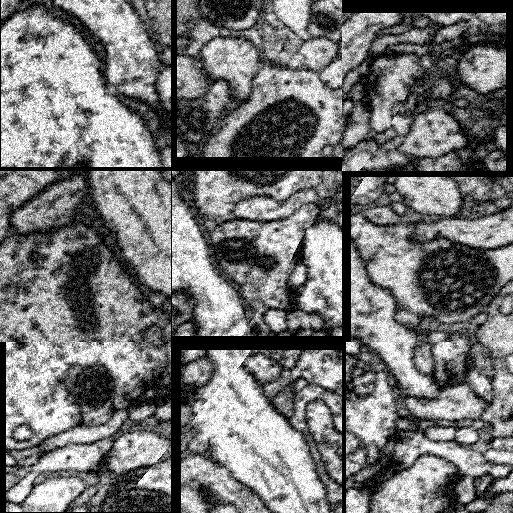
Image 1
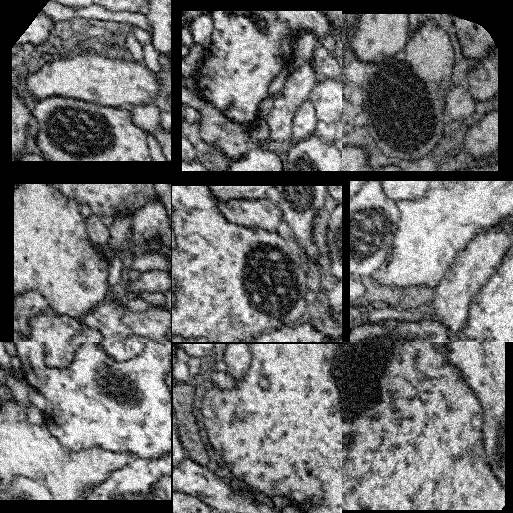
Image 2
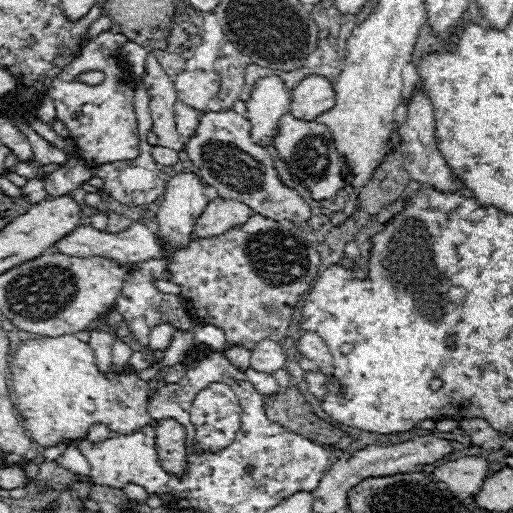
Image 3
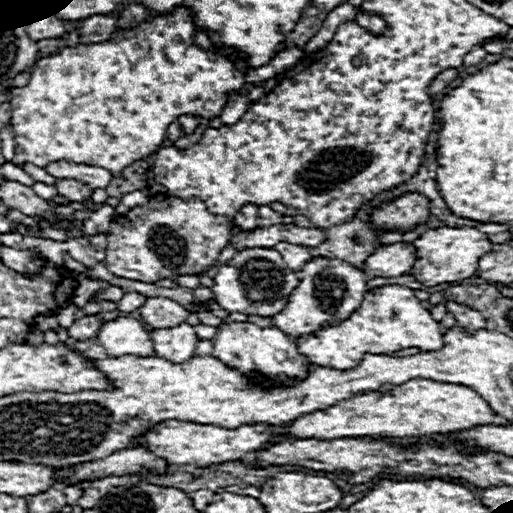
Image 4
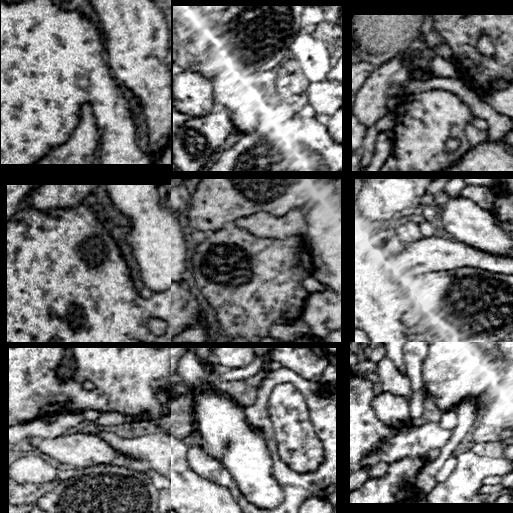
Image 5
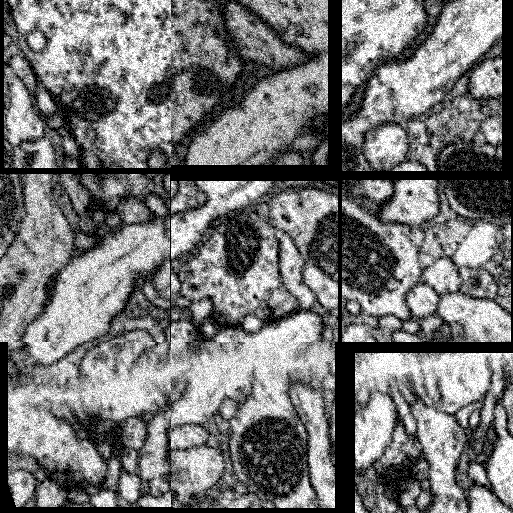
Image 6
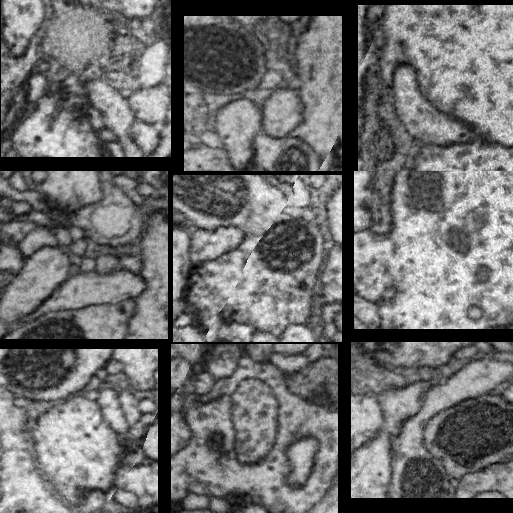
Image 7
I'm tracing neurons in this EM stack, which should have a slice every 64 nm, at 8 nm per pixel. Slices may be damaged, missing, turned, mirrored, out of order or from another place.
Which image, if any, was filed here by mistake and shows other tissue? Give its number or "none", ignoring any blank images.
4

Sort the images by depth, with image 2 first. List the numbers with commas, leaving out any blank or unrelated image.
2, 3, 7, 5, 6, 1

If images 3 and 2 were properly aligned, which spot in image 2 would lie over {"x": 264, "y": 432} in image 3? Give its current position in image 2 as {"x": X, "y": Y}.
{"x": 146, "y": 380}

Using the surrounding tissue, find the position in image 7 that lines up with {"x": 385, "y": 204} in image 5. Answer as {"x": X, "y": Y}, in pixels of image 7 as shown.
{"x": 123, "y": 228}

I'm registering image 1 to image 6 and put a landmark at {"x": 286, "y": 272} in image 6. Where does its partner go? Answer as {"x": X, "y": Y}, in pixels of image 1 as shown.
{"x": 277, "y": 212}

